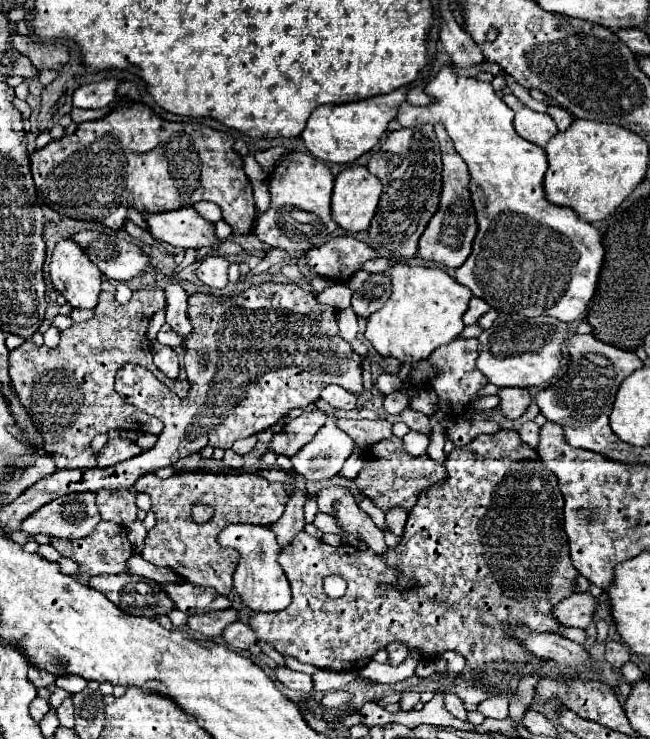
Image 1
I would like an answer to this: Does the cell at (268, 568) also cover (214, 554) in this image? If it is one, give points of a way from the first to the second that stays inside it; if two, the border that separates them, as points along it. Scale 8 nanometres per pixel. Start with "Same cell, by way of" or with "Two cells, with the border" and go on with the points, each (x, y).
Two cells, with the border (234, 592), (233, 574), (239, 563), (239, 553), (237, 549), (222, 547), (218, 543), (219, 534), (225, 529), (225, 526), (231, 524), (271, 526)

